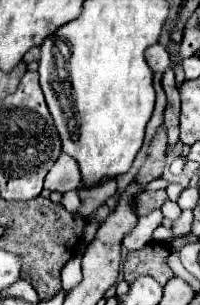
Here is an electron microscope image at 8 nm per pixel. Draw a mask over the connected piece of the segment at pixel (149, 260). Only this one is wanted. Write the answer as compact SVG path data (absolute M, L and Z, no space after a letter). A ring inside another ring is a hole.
M150 240L142 250L128 252L124 260L124 280L134 282L138 276L152 276L158 280L158 270L170 270L168 254L168 244L154 240Z

